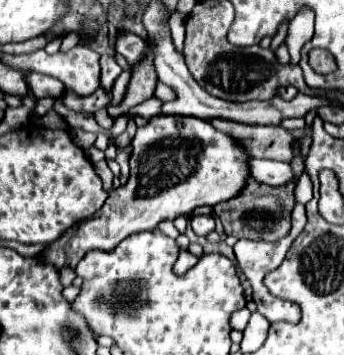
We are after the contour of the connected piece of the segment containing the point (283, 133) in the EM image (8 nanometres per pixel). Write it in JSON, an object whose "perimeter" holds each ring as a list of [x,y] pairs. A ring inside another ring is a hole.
{"perimeter":[[[211,120],[217,130],[225,130],[225,134],[233,134],[239,142],[245,142],[245,150],[253,154],[253,158],[273,158],[291,162],[295,152],[293,144],[297,138],[291,134],[291,130],[283,126],[251,126],[251,124],[239,124],[231,120]]]}

